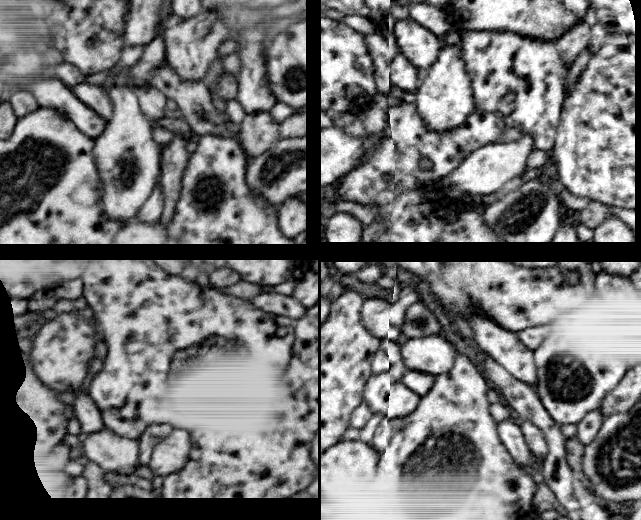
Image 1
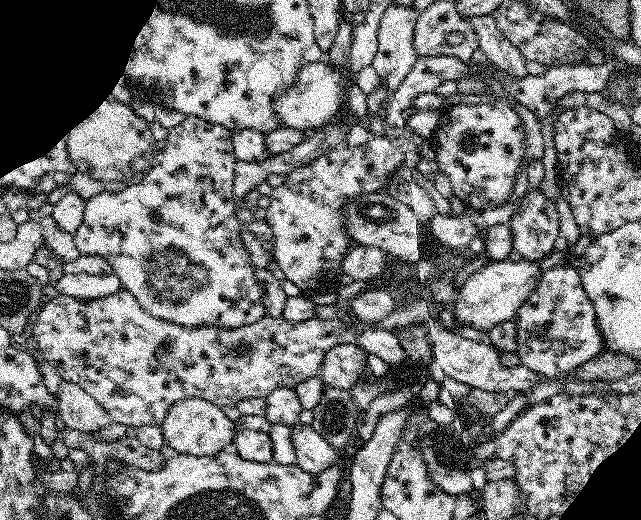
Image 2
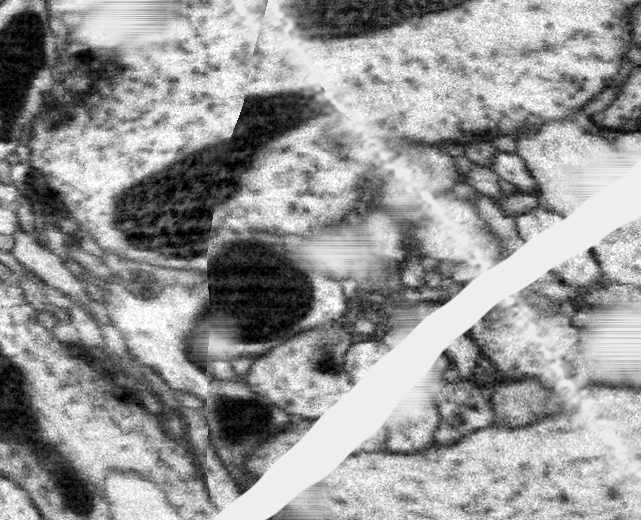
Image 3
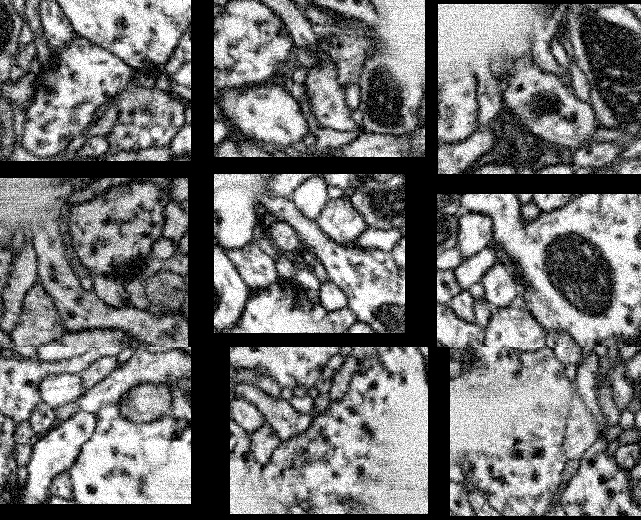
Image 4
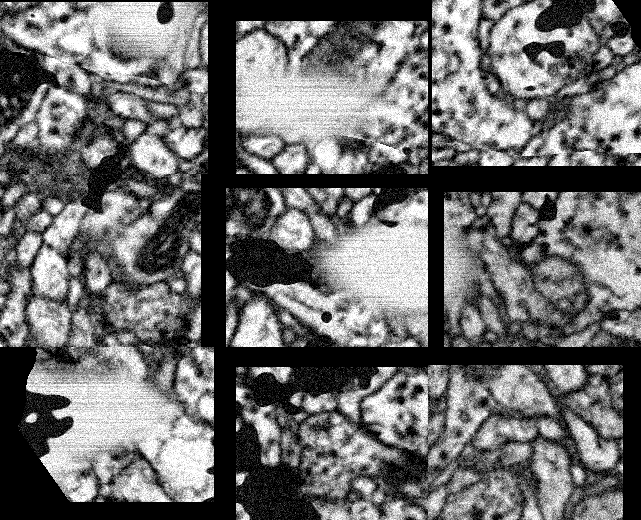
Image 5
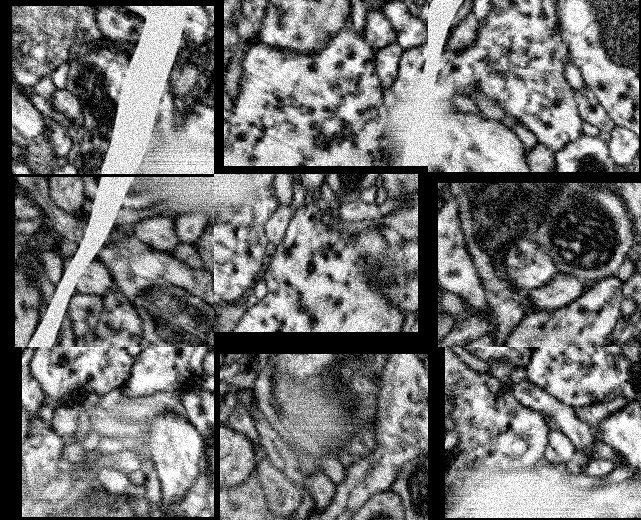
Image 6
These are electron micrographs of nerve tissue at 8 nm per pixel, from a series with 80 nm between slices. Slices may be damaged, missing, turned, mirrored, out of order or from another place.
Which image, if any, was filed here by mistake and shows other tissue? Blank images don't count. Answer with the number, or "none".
3

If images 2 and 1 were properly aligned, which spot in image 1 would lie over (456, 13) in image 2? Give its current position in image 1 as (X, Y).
(183, 13)

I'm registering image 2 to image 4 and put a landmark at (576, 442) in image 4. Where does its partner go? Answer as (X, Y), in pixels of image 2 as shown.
(70, 397)

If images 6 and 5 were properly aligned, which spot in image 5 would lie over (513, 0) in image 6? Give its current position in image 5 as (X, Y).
(394, 139)

